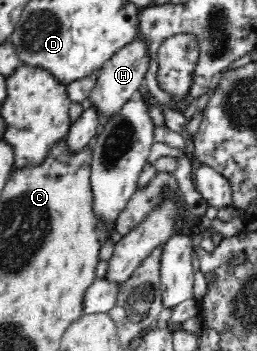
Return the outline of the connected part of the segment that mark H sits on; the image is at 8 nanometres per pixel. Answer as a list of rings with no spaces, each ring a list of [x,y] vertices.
[[[135,37],[131,42],[116,50],[111,58],[108,58],[99,71],[99,79],[95,89],[90,92],[91,104],[101,111],[101,122],[104,123],[113,113],[116,113],[120,106],[123,106],[137,92],[144,89],[145,80],[149,71],[151,53],[147,51],[147,39]]]

